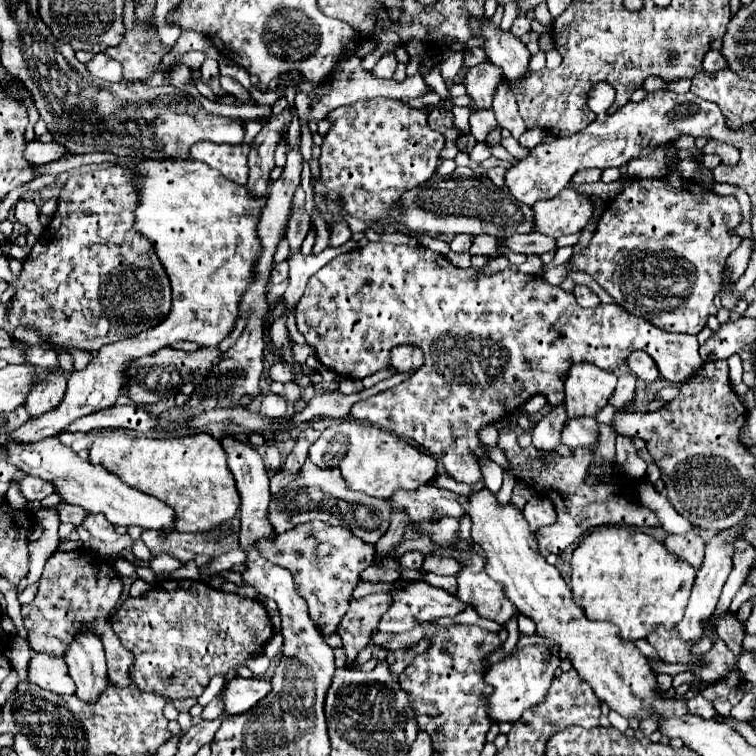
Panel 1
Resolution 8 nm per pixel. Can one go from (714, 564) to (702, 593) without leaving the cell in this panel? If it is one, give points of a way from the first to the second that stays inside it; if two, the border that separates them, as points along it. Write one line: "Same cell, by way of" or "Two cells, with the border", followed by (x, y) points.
Same cell, by way of (710, 579)

